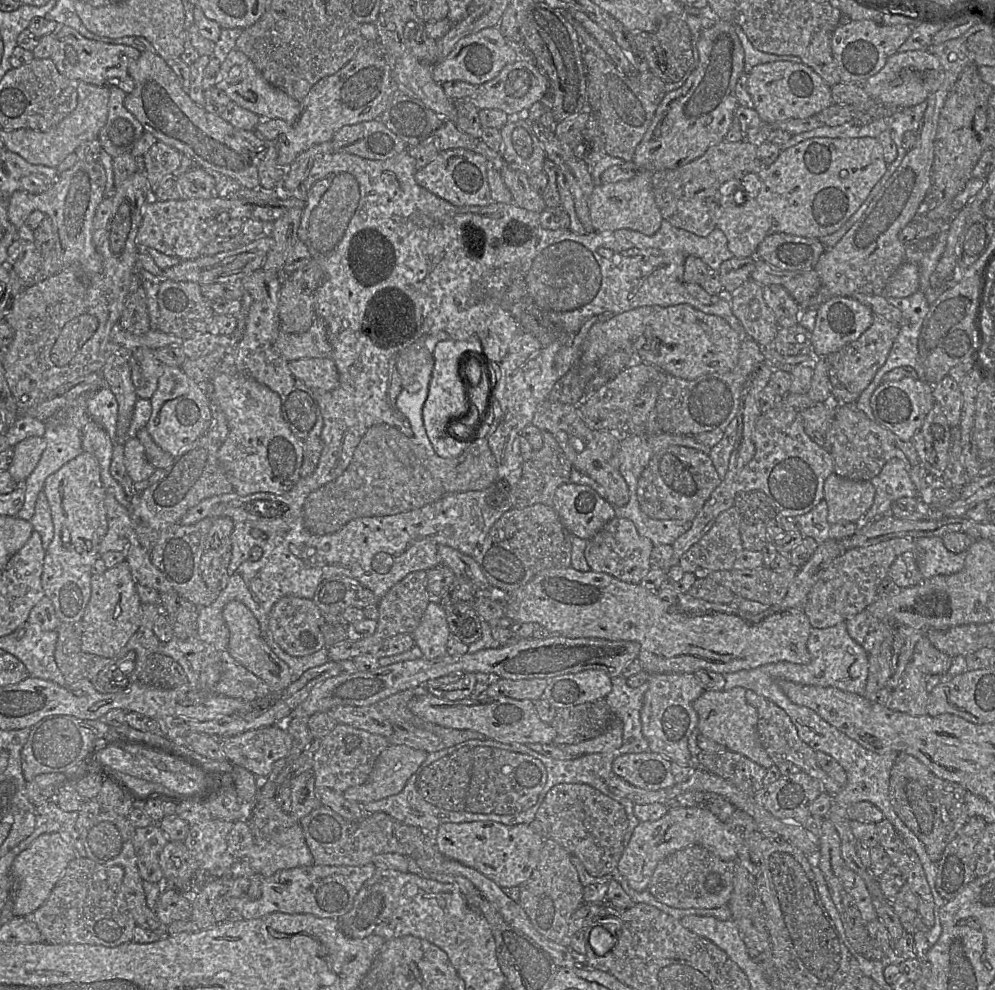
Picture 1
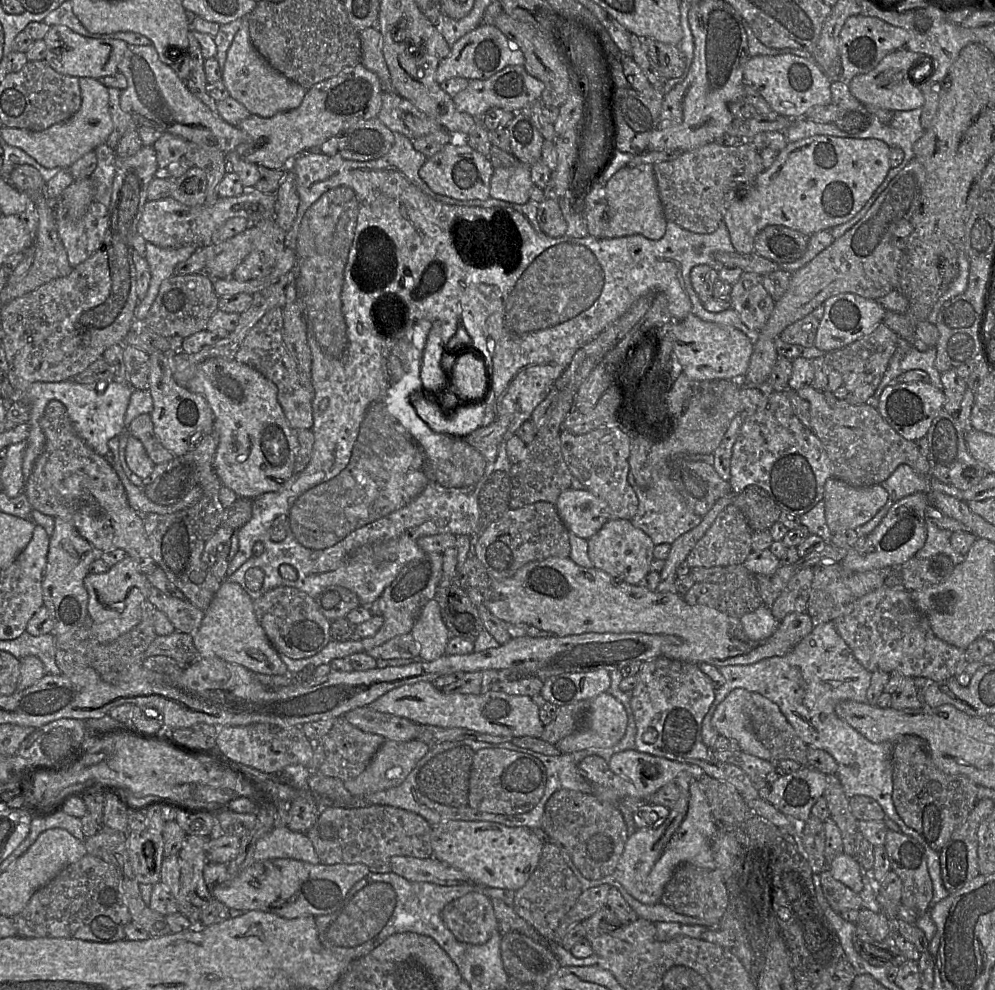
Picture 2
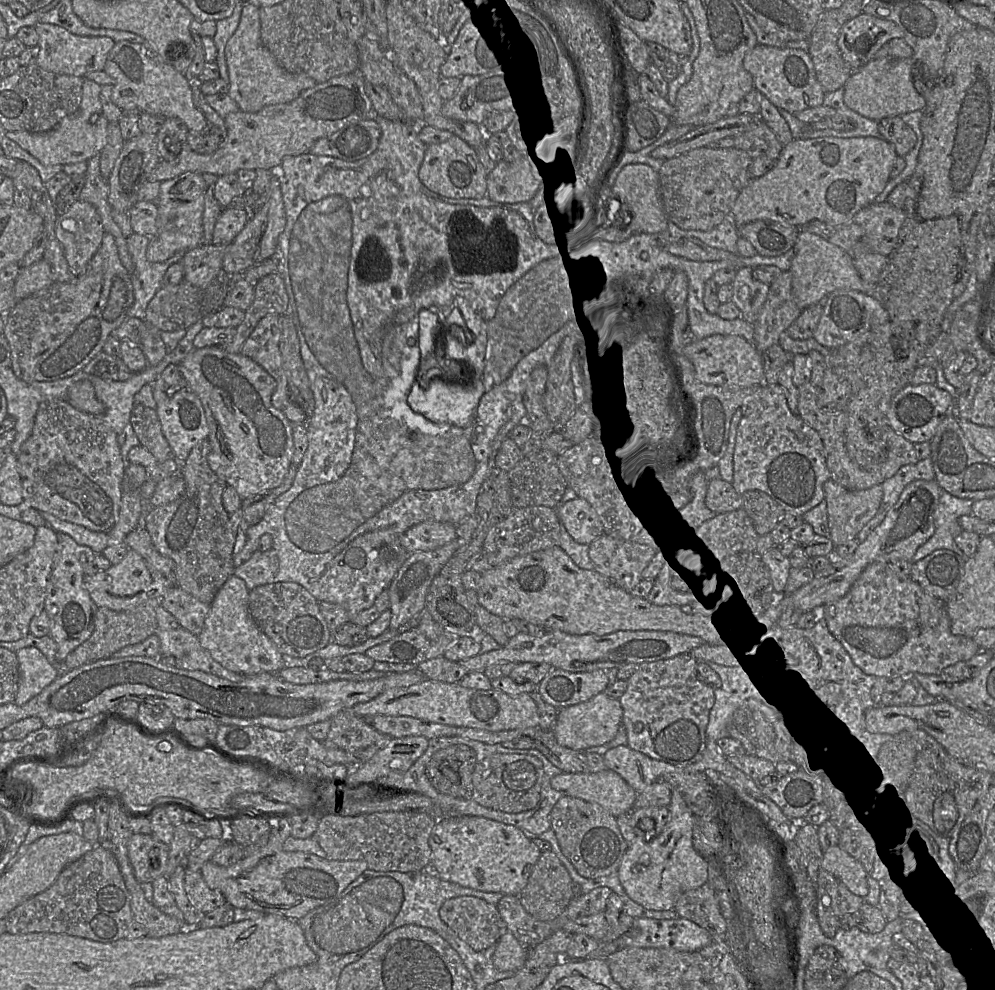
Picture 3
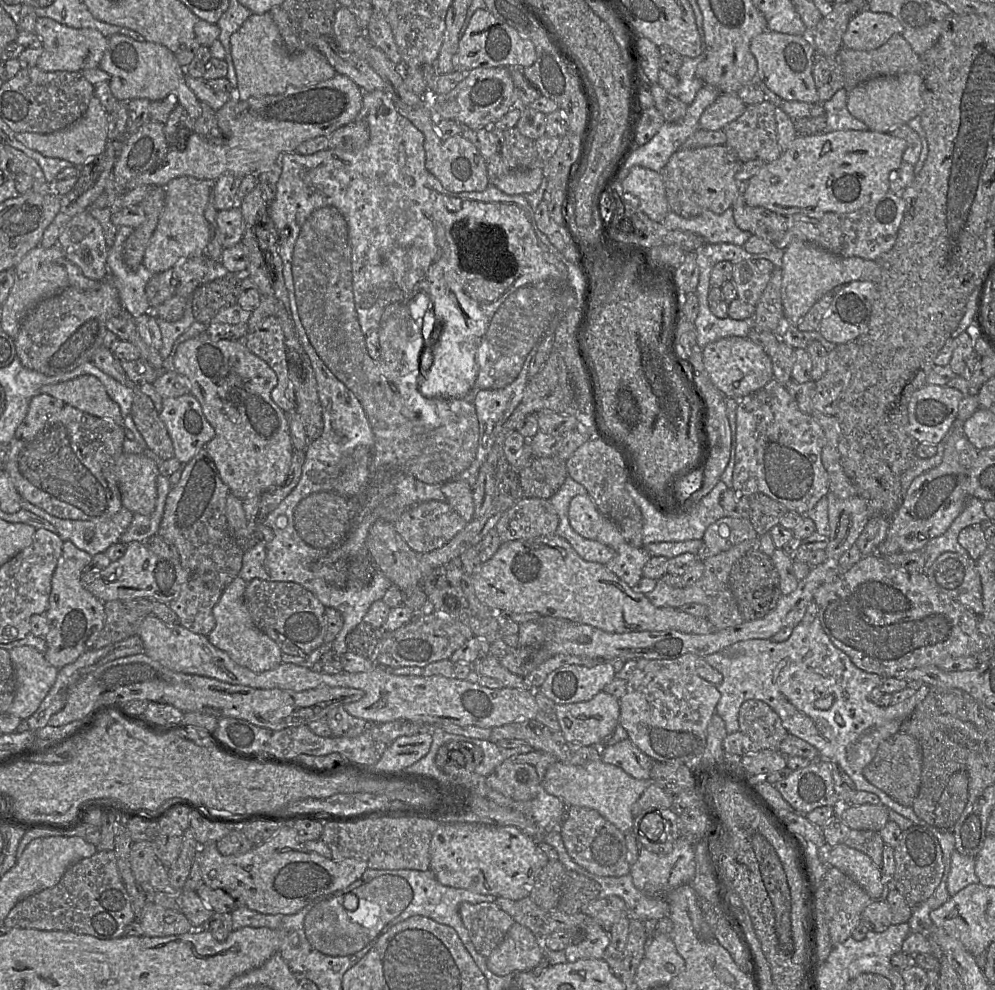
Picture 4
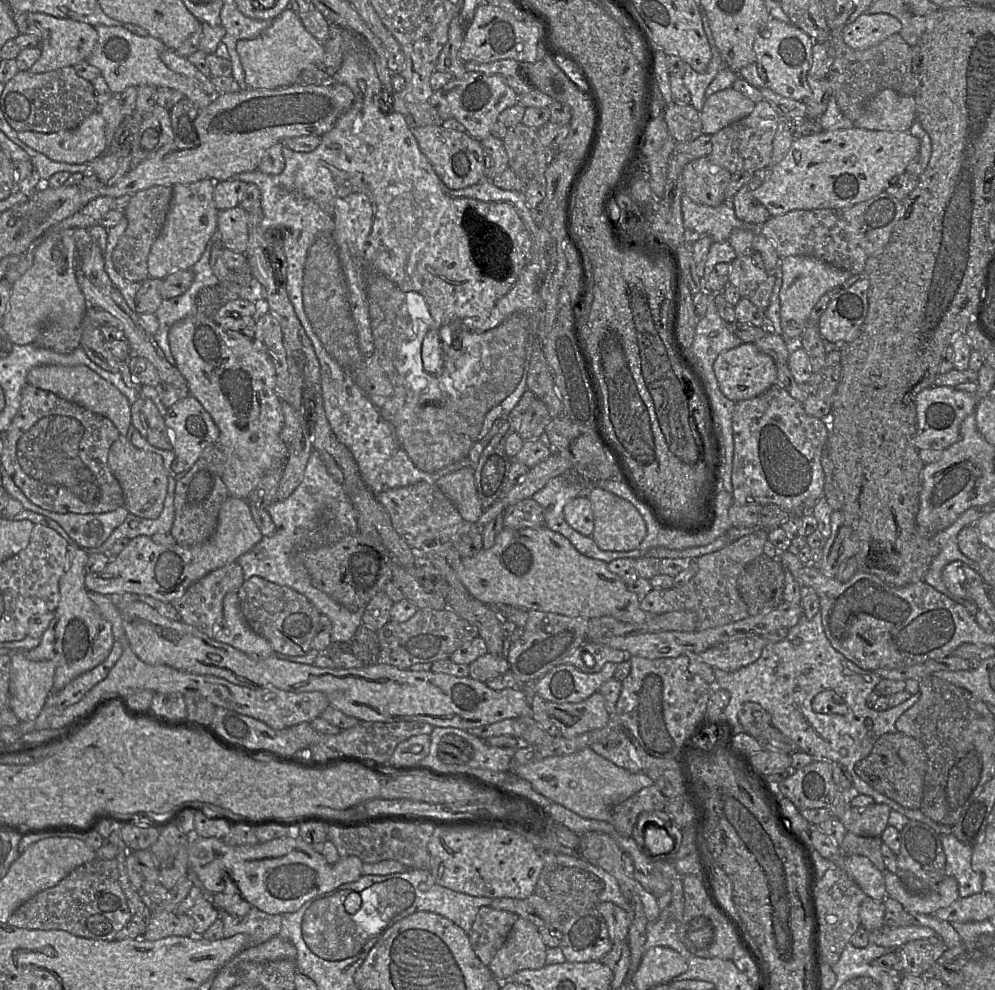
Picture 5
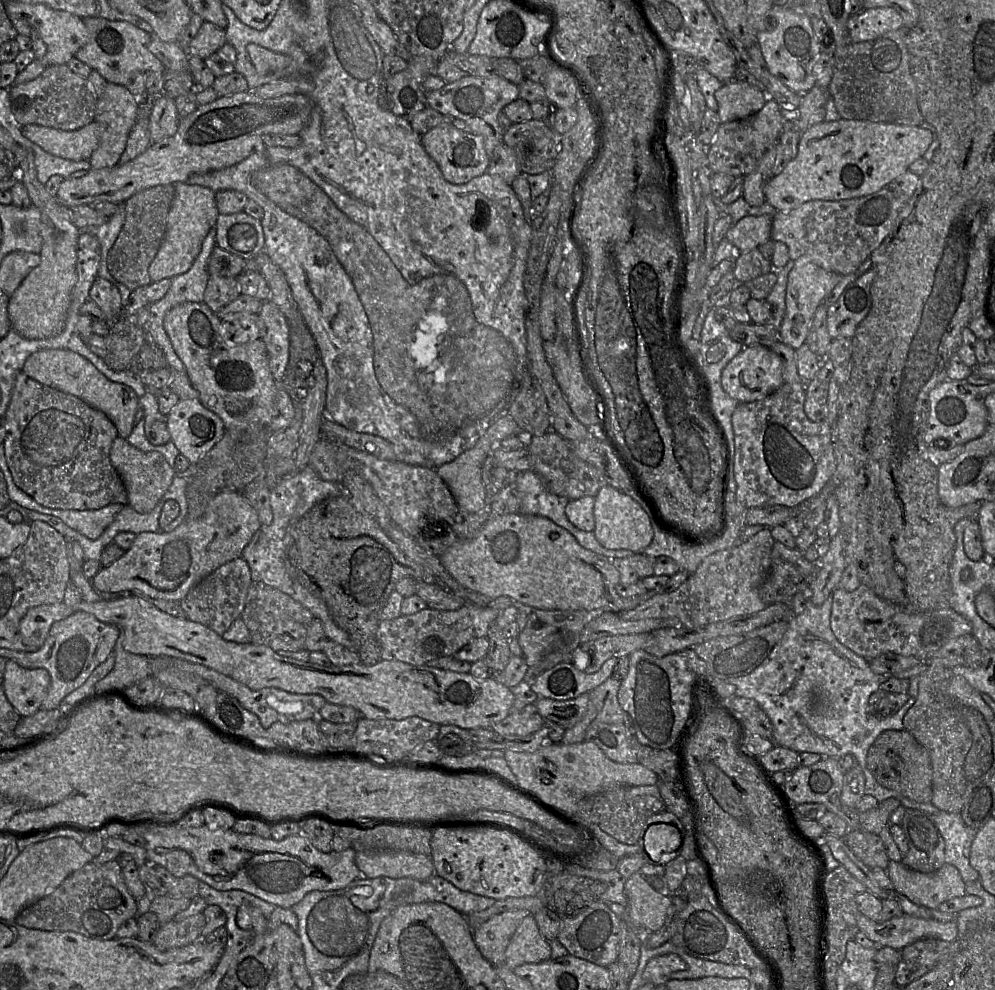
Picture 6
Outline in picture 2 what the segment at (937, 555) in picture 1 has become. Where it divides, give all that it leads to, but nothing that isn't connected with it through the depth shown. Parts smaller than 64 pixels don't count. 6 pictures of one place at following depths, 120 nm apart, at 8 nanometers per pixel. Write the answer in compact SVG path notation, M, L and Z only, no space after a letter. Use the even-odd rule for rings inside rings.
M925 520L927 538L923 547L917 551L914 557L926 559L937 554L945 554L954 565L961 564L965 556L956 552L950 544L951 533L948 530L937 527L931 520Z

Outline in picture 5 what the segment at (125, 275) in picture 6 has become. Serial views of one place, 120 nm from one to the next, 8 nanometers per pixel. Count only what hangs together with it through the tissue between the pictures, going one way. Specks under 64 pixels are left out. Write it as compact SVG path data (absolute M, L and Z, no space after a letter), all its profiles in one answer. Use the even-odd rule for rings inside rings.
M156 185L132 195L124 210L127 228L112 253L115 270L130 282L143 282L148 276L147 260L151 247L159 236L169 210L172 186Z

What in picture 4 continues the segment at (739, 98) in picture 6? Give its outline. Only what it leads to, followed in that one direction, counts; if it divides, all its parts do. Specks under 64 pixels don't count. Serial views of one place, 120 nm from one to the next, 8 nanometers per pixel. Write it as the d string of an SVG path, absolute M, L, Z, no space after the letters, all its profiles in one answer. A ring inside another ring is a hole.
M721 93L702 113L700 129L723 130L726 125L742 115L745 109L746 105L737 93Z

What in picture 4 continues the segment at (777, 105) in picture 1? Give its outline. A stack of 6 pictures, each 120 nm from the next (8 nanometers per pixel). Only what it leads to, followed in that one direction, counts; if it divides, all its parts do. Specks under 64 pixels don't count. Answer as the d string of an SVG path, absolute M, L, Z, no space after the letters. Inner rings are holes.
M766 29L751 40L750 51L757 62L756 76L782 100L820 103L812 75L815 49L808 37Z

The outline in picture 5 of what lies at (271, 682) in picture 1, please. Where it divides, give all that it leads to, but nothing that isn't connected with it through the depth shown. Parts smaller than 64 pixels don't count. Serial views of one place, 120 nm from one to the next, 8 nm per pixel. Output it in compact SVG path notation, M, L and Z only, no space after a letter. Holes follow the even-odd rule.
M238 591L229 592L223 599L223 624L214 640L257 658L274 655L270 642L254 632L246 622L240 608Z

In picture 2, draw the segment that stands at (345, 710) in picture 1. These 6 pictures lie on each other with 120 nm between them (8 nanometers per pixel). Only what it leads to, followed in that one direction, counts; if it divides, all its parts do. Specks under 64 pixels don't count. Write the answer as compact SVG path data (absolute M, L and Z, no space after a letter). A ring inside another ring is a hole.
M367 706L351 710L343 717L364 732L381 735L386 740L396 742L416 740L422 726L406 718L382 713Z

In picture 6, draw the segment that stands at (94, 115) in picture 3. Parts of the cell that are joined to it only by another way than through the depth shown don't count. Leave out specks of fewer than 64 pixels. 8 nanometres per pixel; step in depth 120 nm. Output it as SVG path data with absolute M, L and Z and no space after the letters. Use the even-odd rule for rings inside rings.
M95 121L77 130L28 124L21 133L46 153L74 161L89 160L100 142L100 126Z

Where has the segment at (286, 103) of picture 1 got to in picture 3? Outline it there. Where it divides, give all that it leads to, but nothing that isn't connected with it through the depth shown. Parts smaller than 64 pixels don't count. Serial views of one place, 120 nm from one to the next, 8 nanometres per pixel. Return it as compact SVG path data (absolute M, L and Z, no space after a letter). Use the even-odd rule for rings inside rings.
M244 2L240 24L226 46L229 95L245 112L258 112L271 104L287 103L317 82L305 73L291 73L282 68L264 46L260 32L259 8Z

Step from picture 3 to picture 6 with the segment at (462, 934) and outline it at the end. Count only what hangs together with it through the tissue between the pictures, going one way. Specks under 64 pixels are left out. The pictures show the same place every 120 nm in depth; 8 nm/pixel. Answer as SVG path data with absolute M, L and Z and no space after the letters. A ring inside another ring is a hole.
M512 910L496 914L472 929L478 955L490 965L503 965L505 949L515 930L529 912Z

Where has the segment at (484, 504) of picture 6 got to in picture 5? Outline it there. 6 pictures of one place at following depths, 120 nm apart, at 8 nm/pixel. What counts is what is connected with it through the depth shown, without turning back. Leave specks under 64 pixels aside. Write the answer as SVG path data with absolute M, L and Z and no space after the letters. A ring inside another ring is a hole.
M467 467L444 475L436 482L462 519L470 523L477 523L484 511L477 495L474 475L475 469Z

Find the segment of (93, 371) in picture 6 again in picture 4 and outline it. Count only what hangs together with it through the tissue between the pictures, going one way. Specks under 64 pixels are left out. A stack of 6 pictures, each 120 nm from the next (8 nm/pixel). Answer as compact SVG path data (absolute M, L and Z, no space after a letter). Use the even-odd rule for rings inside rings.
M82 375L65 382L44 385L40 391L90 415L111 419L123 427L124 418L119 405L109 397L95 376Z

